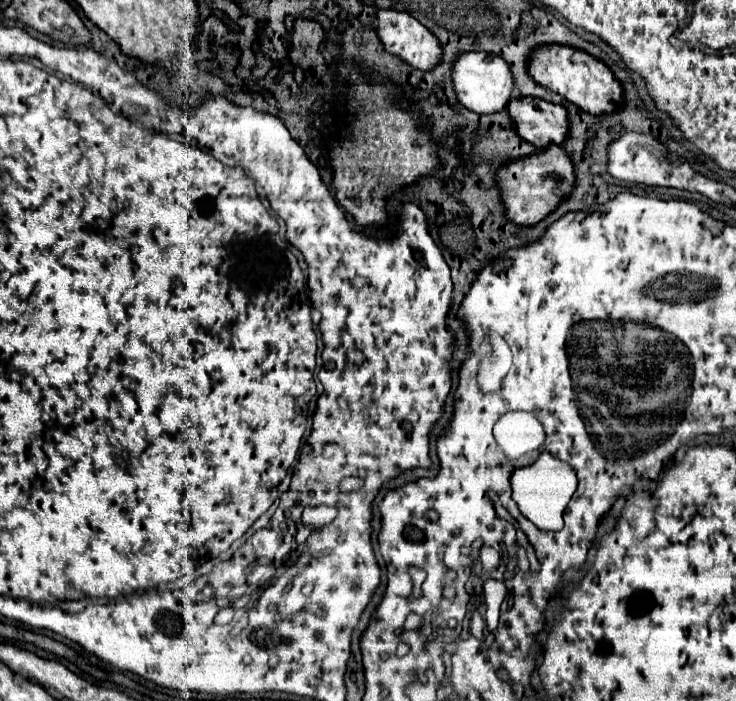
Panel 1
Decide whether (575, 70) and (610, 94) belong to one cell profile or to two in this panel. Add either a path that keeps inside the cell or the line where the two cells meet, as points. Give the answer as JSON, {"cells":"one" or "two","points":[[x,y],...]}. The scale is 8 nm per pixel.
{"cells":"one","points":[[591,78]]}

